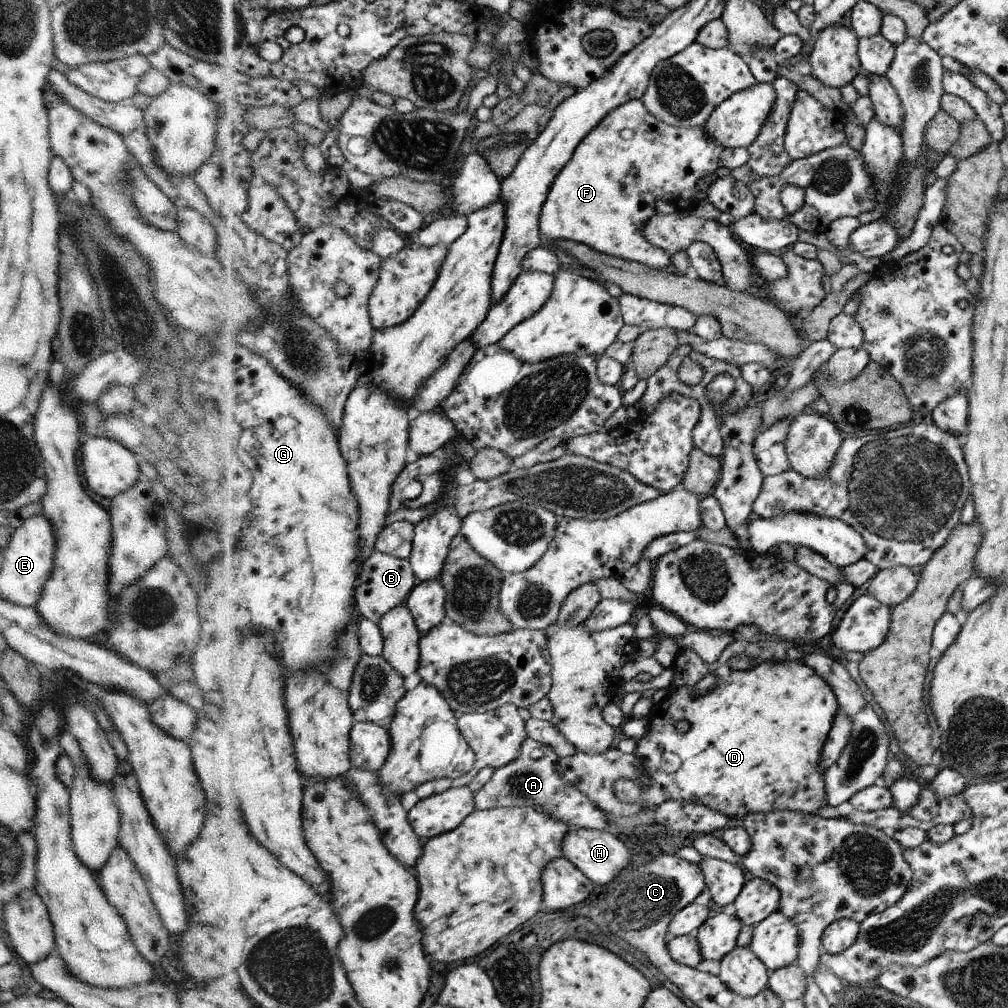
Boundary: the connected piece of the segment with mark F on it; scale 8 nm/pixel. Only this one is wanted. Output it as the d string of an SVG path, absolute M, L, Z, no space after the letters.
M640 99L630 100L618 108L614 108L612 112L604 116L602 122L598 123L598 126L578 144L578 148L574 152L570 162L566 164L560 170L558 176L556 176L554 182L550 186L546 201L540 210L539 220L538 220L538 232L540 232L540 238L545 242L566 242L568 240L572 242L578 242L578 244L584 244L597 252L606 254L608 256L619 257L625 260L631 260L640 262L640 264L645 264L652 269L665 270L670 269L671 256L667 254L666 251L659 249L648 242L643 236L644 224L652 218L652 216L664 216L672 213L679 215L688 214L699 202L696 198L696 192L700 189L696 189L697 182L706 176L714 174L714 172L722 167L722 162L720 162L720 156L724 152L724 146L720 146L708 132L706 132L705 126L696 127L676 127L662 122L652 115L650 111L644 107L644 104Z

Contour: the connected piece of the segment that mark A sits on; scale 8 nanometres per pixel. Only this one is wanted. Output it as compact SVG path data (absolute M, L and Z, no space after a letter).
M528 737L523 744L523 749L520 750L520 756L513 760L512 764L495 770L490 781L476 792L476 809L491 810L499 807L532 806L548 812L548 802L550 802L552 818L566 822L571 828L606 831L606 828L610 826L608 814L602 808L596 808L592 804L592 800L586 798L582 792L578 792L574 786L564 786L564 778L561 777L560 771L556 767L558 758L550 746L535 742Z

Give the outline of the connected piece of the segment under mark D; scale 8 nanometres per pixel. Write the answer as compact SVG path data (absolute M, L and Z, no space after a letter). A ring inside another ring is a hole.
M735 640L722 652L721 658L706 664L696 652L688 648L679 650L670 666L674 676L667 689L667 697L654 705L647 715L650 722L648 734L638 740L635 748L635 756L640 758L648 772L650 786L642 786L638 780L618 780L614 784L616 796L622 802L638 802L641 808L658 807L666 800L684 800L738 820L746 814L776 811L814 813L827 806L824 790L826 769L820 766L820 756L839 712L838 700L823 676L800 662L804 653L798 647L787 640L755 642L753 646L748 641ZM751 653L755 664L748 670L734 670L728 664L736 654L745 656ZM710 672L716 676L714 690L704 696L696 696L694 686ZM680 720L690 724L688 732L680 732L676 728L676 722Z

